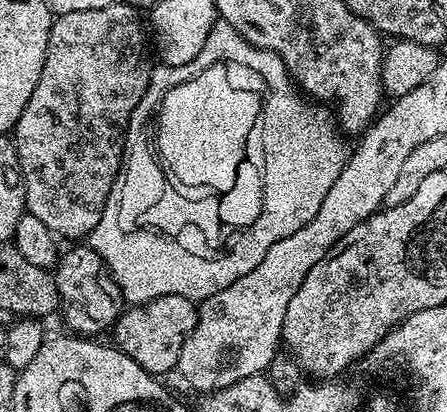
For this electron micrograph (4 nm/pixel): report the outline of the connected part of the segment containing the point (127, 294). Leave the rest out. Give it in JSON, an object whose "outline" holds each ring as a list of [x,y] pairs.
{"outline":[[[215,22],[208,38],[204,38],[204,46],[200,52],[186,65],[168,65],[158,62],[151,67],[148,90],[144,90],[144,98],[150,100],[150,104],[153,105],[158,97],[167,95],[170,90],[180,86],[180,82],[191,80],[193,76],[208,70],[208,66],[213,64],[222,64],[223,62],[237,66],[247,64],[252,71],[262,75],[262,80],[266,83],[267,90],[270,91],[268,94],[265,93],[260,117],[260,132],[262,128],[260,163],[262,181],[264,182],[264,198],[262,199],[260,218],[256,218],[256,222],[252,222],[250,226],[239,231],[236,242],[233,243],[233,252],[230,256],[226,256],[226,260],[215,266],[207,264],[204,260],[197,260],[193,256],[187,256],[181,248],[176,248],[174,244],[166,243],[164,240],[155,239],[154,236],[141,238],[140,246],[142,248],[124,246],[120,230],[116,230],[113,226],[108,229],[100,226],[95,230],[98,236],[88,237],[89,247],[98,244],[98,252],[102,255],[102,261],[110,268],[110,273],[113,274],[114,280],[120,286],[122,299],[127,305],[146,304],[149,300],[172,294],[205,298],[232,286],[232,282],[236,282],[238,276],[256,270],[256,266],[262,261],[264,254],[268,254],[268,246],[280,242],[280,238],[288,238],[292,234],[296,234],[296,230],[300,230],[300,226],[312,222],[312,218],[316,218],[316,210],[320,210],[320,202],[324,202],[324,194],[328,194],[328,190],[332,190],[332,182],[336,182],[336,178],[340,178],[340,170],[344,170],[348,159],[348,144],[346,148],[345,142],[342,141],[344,139],[343,133],[340,131],[331,109],[321,103],[311,102],[305,95],[300,94],[299,89],[292,83],[290,72],[282,60],[275,59],[273,68],[272,65],[266,64],[266,59],[268,59],[268,53],[265,48],[257,48],[255,44],[248,43],[232,25]]]}

